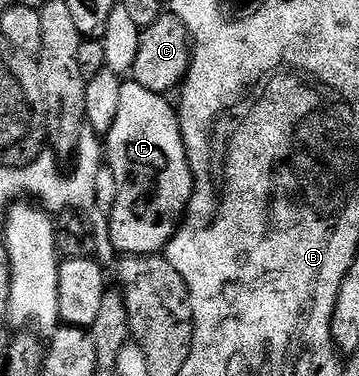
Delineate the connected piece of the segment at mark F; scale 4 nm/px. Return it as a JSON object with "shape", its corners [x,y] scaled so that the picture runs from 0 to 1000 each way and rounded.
{"shape":[[[370,215],[345,218],[326,322],[292,362],[292,434],[326,471],[326,535],[304,564],[309,646],[345,681],[462,670],[465,644],[496,614],[543,500],[499,309],[465,269]]]}

